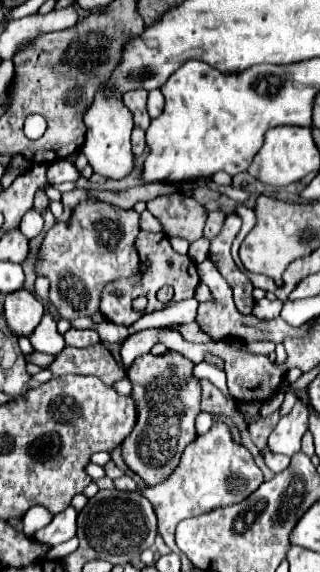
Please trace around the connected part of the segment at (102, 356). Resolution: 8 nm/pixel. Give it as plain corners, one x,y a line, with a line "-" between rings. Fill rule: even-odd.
97,342
87,348
71,348
65,346
61,354
55,356
55,362
49,366
53,376
65,374
91,374
101,378
107,386
125,378
125,370
119,358
121,344

